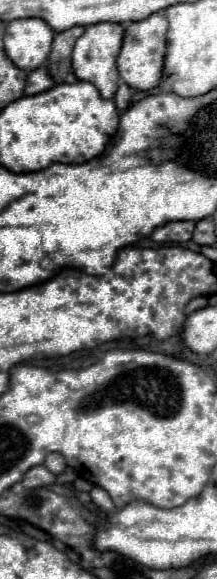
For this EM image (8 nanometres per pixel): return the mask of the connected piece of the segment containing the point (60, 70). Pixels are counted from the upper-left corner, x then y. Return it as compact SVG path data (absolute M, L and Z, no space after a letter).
M75 26L75 28L69 28L65 32L57 32L55 34L55 40L53 40L53 46L51 46L51 54L49 54L49 60L45 64L45 68L49 70L51 78L57 82L57 84L73 84L77 78L71 70L71 52L73 52L73 44L75 40L83 34L83 26Z

